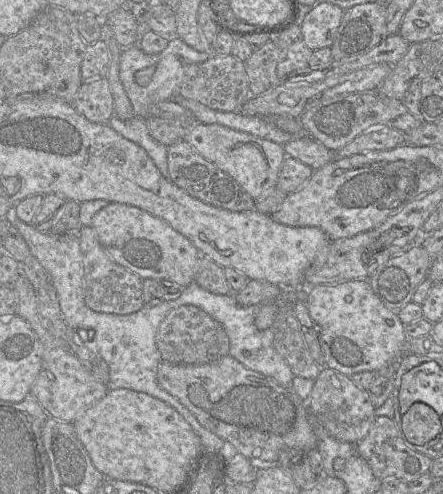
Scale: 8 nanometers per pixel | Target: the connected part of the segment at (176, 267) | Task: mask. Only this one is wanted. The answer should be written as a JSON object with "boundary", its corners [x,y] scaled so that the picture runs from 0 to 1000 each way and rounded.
{"boundary":[[[251,409],[212,435],[205,457],[248,522],[323,567],[375,565],[415,583],[438,571],[454,512],[370,445],[300,415]]]}

